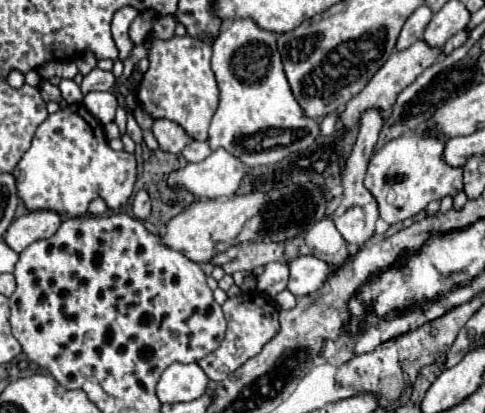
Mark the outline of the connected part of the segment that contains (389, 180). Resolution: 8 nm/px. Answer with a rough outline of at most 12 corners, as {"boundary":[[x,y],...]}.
{"boundary":[[425,128],[373,154],[365,188],[399,224],[463,190],[445,136]]}

